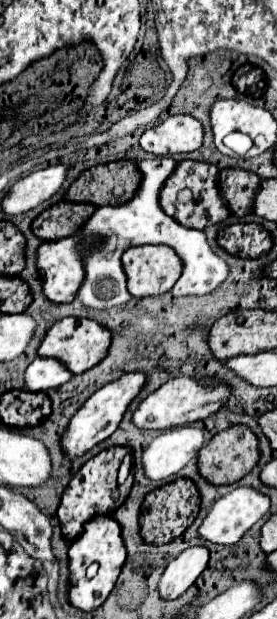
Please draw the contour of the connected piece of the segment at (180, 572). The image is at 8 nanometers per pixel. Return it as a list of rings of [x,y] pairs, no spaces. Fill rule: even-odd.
[[[190,546],[176,560],[166,566],[166,572],[160,578],[160,594],[162,598],[178,598],[188,586],[204,572],[208,566],[210,550],[206,546]]]

